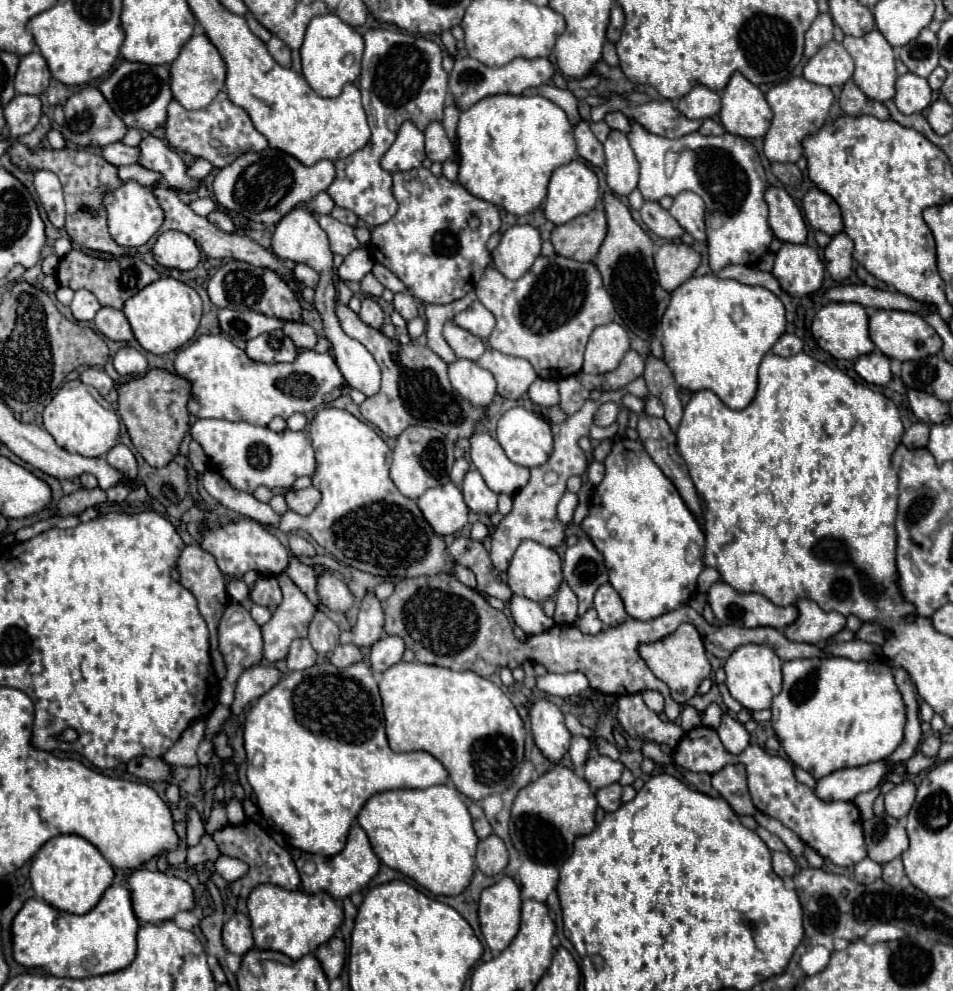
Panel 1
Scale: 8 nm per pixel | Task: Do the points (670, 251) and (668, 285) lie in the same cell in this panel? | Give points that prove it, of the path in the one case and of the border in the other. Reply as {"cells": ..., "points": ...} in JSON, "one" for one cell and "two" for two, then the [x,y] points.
{"cells":"one","points":[[672,268]]}

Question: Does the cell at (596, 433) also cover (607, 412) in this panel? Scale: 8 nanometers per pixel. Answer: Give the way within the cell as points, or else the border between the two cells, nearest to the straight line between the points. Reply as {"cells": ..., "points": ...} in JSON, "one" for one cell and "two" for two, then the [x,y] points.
{"cells":"two","points":[[593,424],[599,426],[600,428],[607,428],[610,427],[616,421]]}

